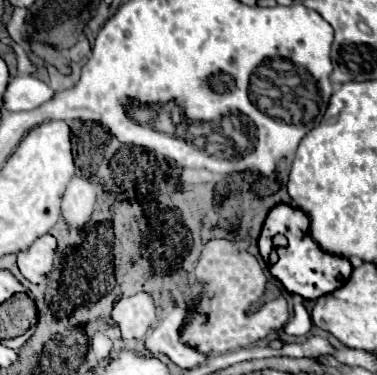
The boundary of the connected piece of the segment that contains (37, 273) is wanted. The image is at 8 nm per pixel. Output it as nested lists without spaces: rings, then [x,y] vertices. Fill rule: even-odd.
[[[44,235],[32,243],[32,247],[24,253],[18,253],[18,269],[30,283],[42,283],[46,273],[52,271],[56,251],[56,239],[52,235]]]

